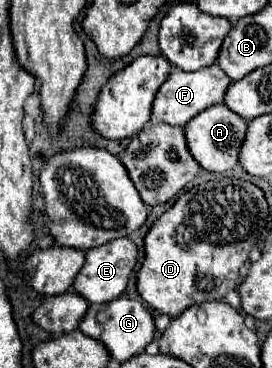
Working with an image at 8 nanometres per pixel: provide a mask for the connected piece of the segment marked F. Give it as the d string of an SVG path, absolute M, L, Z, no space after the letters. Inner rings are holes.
M218 64L208 66L206 70L196 70L196 72L184 72L174 66L170 80L166 80L160 86L158 100L152 106L152 118L164 124L172 124L172 126L186 126L202 110L224 102L230 82L232 82L230 76L224 74L224 70Z

